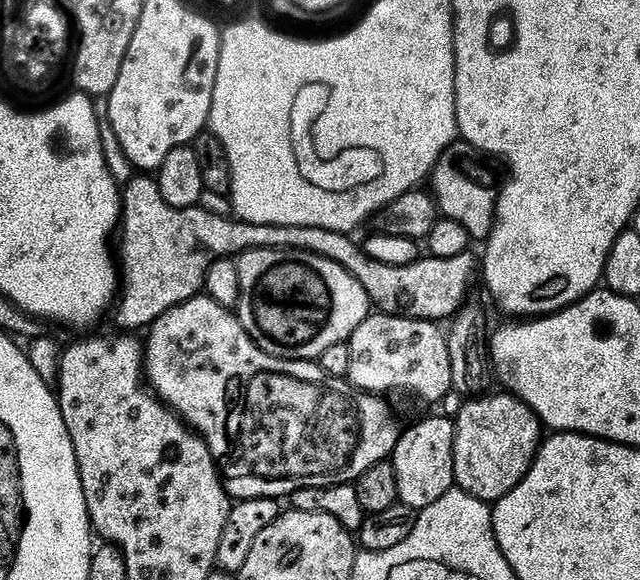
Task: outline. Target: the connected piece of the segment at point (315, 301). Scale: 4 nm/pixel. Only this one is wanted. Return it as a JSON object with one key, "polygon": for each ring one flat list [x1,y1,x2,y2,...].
{"polygon":[[256,248,240,253,236,257,236,262,239,270,239,298,235,309,237,321,243,326,243,330,247,330,249,337,260,348,267,350,267,354,275,354,292,360,316,360,319,354,323,354,323,350,327,350,327,346,335,346,335,342,348,341,349,335,355,330,355,326,359,326,359,322,363,322,363,318,370,315,371,305,363,286,359,286,359,282,355,282,355,278,351,278,351,274,347,274,347,270,343,270,343,266,339,266,339,262,331,262,331,258,323,258,319,254,311,254,307,250]]}

